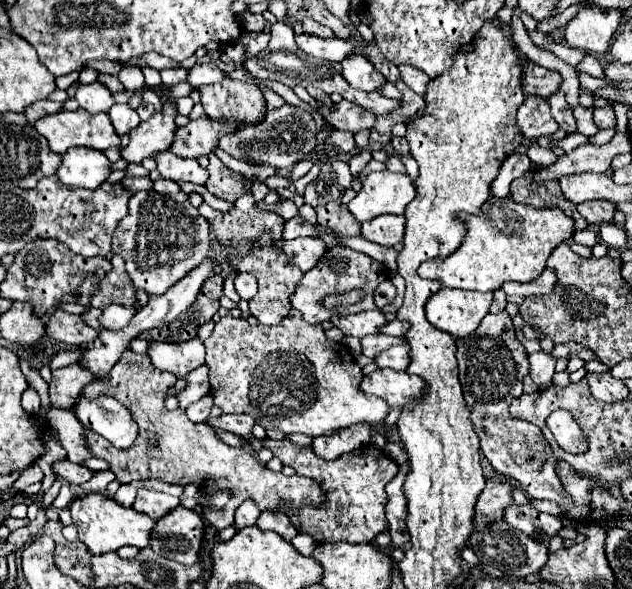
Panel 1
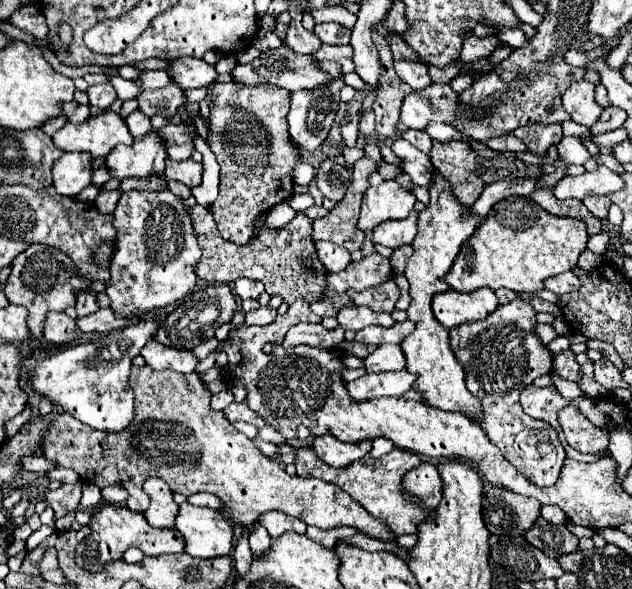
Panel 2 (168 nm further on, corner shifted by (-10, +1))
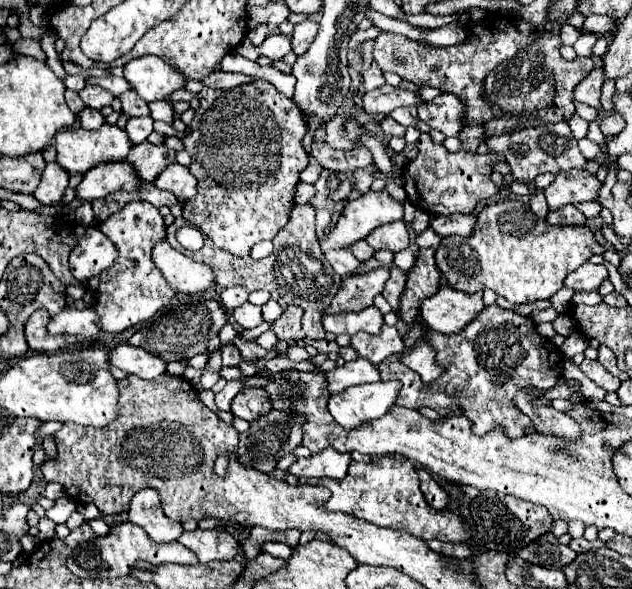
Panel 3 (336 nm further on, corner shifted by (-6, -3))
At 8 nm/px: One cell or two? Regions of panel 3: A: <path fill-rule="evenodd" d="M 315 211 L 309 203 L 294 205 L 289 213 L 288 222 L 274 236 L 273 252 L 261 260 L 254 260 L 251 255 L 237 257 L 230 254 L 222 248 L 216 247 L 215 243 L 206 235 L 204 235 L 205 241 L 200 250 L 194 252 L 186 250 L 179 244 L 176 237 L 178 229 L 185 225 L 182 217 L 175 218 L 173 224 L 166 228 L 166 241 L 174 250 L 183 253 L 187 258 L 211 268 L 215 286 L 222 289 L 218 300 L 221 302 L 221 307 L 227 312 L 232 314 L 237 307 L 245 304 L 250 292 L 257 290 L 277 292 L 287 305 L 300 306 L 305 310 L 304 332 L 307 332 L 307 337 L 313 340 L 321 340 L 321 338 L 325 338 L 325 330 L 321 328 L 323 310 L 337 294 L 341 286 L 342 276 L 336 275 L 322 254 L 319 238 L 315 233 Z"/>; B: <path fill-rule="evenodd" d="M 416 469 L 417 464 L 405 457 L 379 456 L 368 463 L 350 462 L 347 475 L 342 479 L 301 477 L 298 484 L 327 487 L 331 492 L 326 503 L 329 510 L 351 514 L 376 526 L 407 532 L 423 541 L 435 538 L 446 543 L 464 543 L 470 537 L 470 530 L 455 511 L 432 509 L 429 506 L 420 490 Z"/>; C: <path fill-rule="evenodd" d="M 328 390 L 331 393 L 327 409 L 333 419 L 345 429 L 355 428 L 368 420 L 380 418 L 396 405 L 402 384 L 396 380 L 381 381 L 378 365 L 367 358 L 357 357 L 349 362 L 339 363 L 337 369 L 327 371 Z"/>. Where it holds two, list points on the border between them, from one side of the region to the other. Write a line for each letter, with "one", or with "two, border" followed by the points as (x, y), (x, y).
A: two, border (222, 289), (233, 285), (241, 285), (250, 291)
B: one
C: two, border (380, 380), (350, 385), (331, 395)

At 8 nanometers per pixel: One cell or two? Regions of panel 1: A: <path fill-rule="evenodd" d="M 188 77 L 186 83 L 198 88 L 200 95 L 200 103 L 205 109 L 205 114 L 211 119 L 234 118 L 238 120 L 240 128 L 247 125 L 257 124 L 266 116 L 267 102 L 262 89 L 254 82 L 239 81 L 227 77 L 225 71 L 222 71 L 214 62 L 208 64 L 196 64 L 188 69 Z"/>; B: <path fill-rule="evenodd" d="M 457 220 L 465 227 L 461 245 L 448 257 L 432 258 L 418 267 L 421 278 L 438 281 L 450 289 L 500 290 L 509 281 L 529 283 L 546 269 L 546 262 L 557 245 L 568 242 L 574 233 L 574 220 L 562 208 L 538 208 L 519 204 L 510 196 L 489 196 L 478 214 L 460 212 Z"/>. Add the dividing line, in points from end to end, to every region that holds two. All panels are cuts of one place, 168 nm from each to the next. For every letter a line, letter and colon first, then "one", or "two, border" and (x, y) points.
A: two, border (226, 77), (216, 82), (200, 84), (197, 87)
B: one

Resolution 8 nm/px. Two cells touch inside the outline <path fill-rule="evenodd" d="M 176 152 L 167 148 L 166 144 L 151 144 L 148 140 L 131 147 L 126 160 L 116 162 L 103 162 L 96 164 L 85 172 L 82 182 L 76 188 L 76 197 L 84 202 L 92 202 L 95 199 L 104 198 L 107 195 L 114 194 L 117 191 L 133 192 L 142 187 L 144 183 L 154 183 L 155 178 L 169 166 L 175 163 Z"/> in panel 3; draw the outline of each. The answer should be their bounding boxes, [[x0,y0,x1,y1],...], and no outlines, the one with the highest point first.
[[126,140,176,183],[76,160,144,202]]

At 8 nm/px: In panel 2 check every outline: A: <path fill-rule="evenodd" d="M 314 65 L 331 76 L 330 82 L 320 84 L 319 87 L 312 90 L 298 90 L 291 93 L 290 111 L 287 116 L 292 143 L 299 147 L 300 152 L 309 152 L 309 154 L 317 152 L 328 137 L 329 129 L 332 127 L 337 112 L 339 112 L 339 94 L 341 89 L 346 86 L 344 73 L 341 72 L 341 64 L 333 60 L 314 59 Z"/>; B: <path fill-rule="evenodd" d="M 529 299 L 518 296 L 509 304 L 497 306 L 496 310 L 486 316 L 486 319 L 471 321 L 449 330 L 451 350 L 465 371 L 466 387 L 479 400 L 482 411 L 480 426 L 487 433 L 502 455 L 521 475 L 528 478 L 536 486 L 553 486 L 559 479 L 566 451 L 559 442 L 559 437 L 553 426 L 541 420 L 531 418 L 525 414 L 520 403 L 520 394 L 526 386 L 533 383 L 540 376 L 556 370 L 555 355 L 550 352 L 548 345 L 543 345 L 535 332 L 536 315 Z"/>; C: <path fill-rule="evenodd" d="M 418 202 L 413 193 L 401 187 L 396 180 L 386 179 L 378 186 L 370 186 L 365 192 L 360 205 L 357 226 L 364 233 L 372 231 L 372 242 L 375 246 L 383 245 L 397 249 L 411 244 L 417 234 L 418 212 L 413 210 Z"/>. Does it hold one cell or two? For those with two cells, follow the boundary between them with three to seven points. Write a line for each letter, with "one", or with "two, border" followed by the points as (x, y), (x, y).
A: one
B: one
C: two, border (413, 210), (402, 219), (383, 221), (371, 230)

